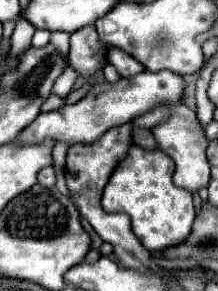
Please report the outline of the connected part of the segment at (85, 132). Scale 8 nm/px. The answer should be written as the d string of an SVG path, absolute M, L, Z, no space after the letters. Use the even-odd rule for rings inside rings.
M143 71L141 75L135 75L133 79L119 79L117 83L93 85L79 103L65 105L51 113L39 113L37 119L19 133L17 141L19 143L41 143L41 139L51 137L53 141L91 143L99 135L103 135L107 129L125 125L161 103L175 105L177 101L181 101L183 91L185 91L183 77L171 71L157 71L157 73Z

